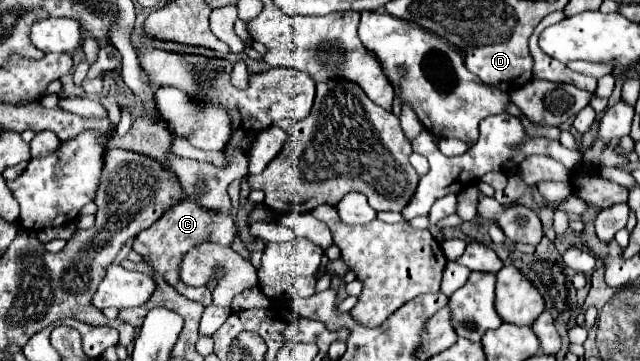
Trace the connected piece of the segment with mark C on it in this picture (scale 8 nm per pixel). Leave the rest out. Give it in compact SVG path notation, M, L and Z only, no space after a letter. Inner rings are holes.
M185 196L183 200L175 202L151 228L139 232L133 240L133 250L139 252L141 256L149 256L151 264L155 264L155 270L159 270L163 274L163 278L169 284L175 284L175 288L179 288L179 292L188 299L199 302L207 307L211 304L211 290L207 286L187 286L181 282L179 278L179 266L183 256L193 250L195 246L199 246L201 242L215 242L215 244L225 244L231 246L235 240L235 224L233 218L227 216L227 212L209 212L207 208L203 208L201 204L197 204L195 198Z

